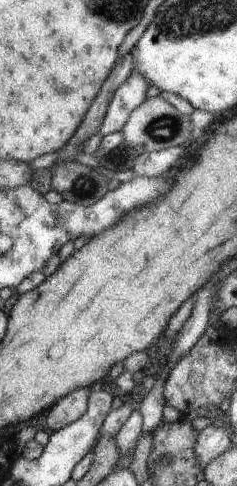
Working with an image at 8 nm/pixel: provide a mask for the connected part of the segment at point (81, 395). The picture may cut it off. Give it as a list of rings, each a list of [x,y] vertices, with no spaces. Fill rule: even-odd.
[[[79,387],[59,398],[51,408],[45,411],[47,428],[56,431],[71,424],[88,407],[89,388]]]

